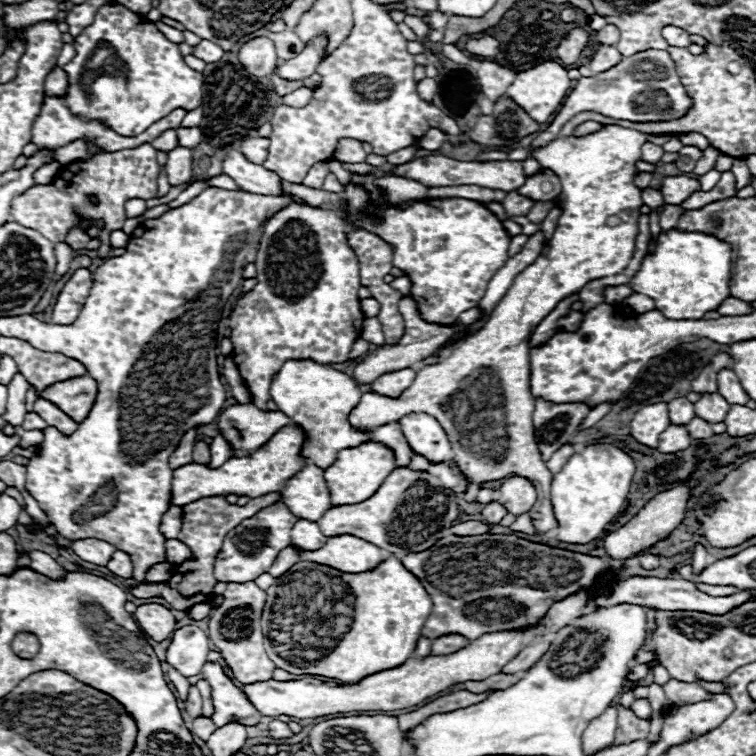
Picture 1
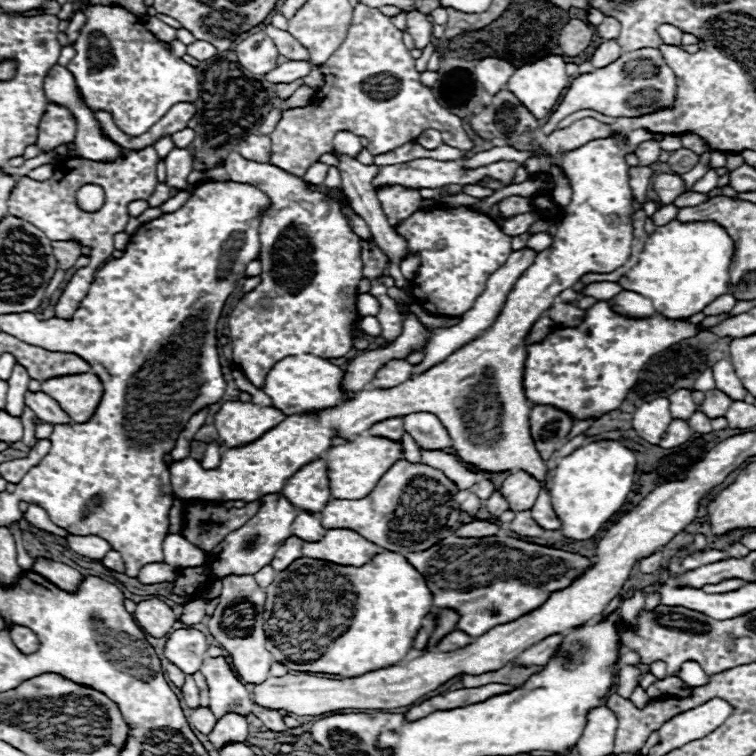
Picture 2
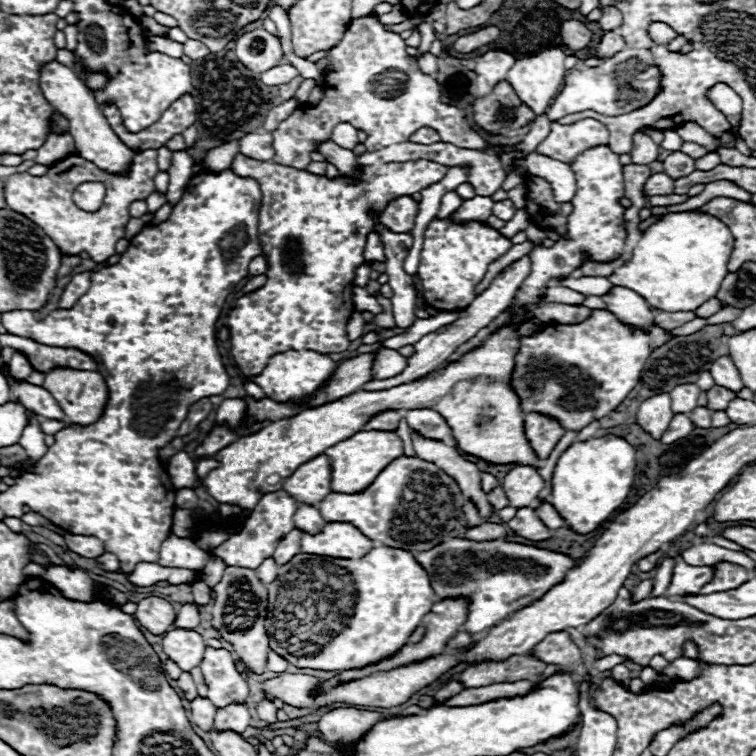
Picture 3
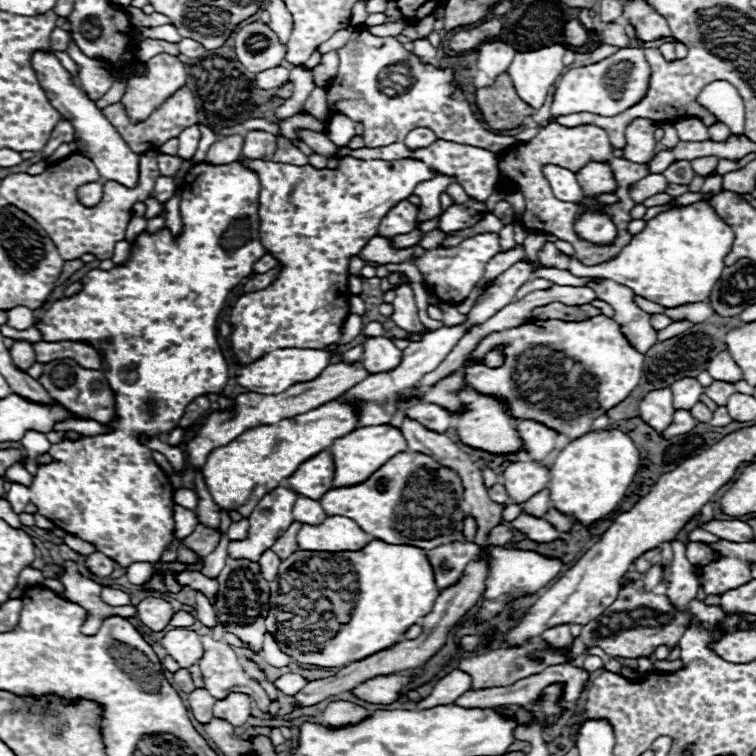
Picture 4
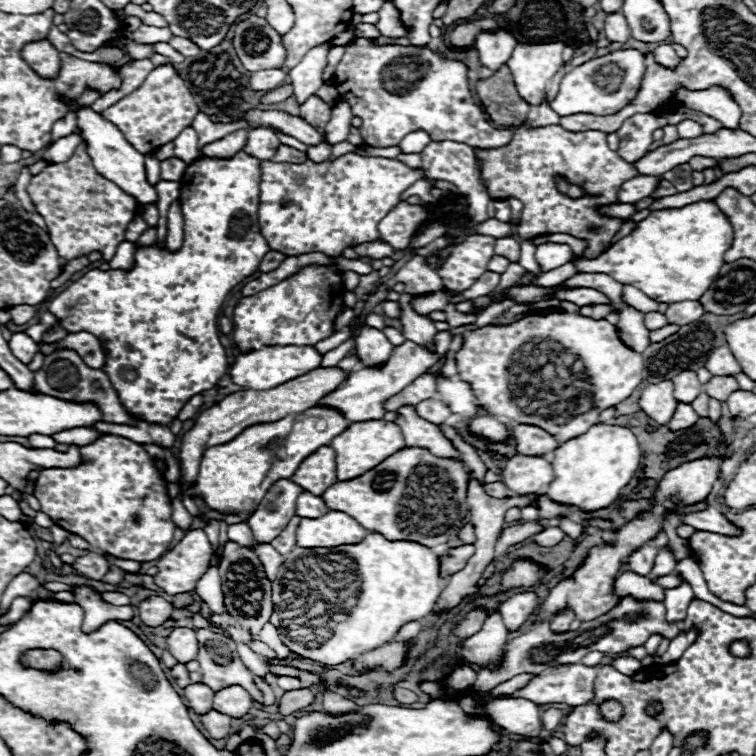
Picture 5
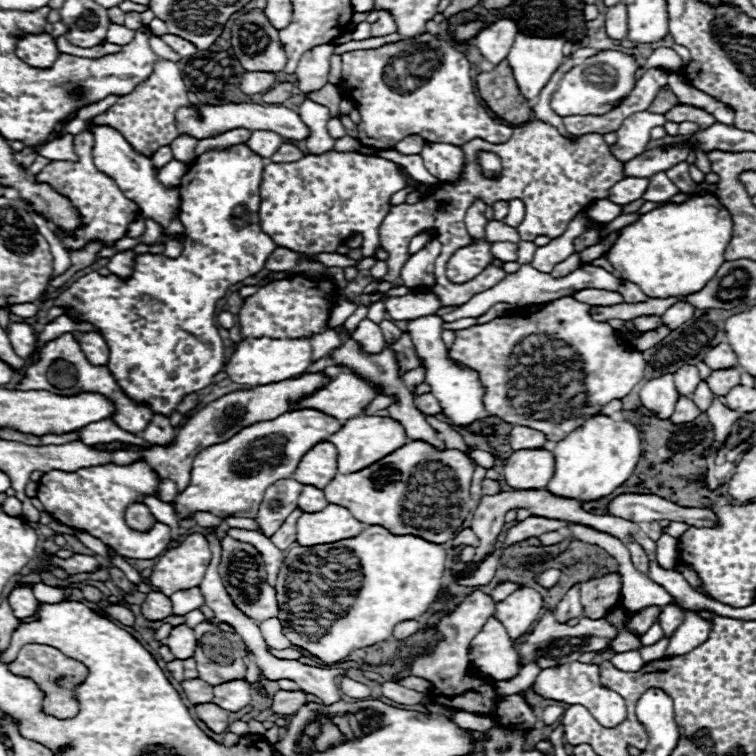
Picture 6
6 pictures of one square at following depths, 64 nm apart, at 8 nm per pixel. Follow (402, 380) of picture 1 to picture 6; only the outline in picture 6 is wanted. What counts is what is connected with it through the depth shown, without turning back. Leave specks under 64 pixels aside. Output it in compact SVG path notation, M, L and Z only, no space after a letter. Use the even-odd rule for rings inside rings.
M364 318L360 320L358 328L354 330L354 340L366 348L366 353L377 354L388 346L386 340L382 338L382 330L378 324L374 324L372 320Z

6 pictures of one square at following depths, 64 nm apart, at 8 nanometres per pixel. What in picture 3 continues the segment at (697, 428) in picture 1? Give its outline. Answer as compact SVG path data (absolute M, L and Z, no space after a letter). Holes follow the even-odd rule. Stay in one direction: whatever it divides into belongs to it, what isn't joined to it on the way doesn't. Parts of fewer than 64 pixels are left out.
M698 406L694 408L694 412L690 412L690 420L698 428L710 428L710 410L706 406Z

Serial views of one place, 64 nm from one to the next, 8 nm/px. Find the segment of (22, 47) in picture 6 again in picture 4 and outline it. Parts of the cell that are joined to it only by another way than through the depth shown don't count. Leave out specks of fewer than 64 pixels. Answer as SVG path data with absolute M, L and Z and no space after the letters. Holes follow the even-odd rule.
M34 52L32 68L36 70L38 80L40 80L42 88L46 90L54 108L58 108L58 112L74 124L74 130L76 130L74 136L78 140L78 150L94 162L100 176L104 180L116 180L128 188L134 188L138 184L140 154L130 150L130 146L124 142L124 138L118 134L118 130L104 118L102 110L98 110L94 106L94 102L88 100L76 84L72 84L68 70L60 64L56 54L54 52Z

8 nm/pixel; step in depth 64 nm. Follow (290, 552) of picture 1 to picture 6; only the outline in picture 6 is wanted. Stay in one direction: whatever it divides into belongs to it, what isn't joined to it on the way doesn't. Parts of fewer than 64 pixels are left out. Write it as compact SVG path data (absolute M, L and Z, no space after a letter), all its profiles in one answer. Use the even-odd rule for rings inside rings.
M294 508L294 512L290 512L290 516L282 522L282 528L278 528L278 532L274 532L274 536L270 540L276 548L286 550L292 546L292 542L296 542L296 520L300 514L302 514L302 510Z

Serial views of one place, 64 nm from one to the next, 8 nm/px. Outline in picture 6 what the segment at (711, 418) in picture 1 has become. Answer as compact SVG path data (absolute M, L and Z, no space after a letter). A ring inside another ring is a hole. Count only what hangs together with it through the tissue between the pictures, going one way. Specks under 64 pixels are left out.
M726 368L726 370L718 370L718 372L712 370L706 382L716 396L726 396L730 392L730 388L740 384L740 368Z

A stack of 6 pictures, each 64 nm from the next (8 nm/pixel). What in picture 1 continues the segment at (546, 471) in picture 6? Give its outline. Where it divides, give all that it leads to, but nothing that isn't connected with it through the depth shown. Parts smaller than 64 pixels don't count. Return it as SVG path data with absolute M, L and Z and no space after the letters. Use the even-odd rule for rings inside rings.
M510 476L504 480L502 488L494 490L494 500L502 502L506 510L514 516L528 512L536 502L536 488L524 476Z

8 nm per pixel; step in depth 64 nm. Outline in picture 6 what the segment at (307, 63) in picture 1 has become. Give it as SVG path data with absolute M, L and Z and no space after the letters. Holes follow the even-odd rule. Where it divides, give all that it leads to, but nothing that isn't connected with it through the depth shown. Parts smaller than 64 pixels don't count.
M244 72L240 80L240 88L246 94L266 92L276 84L276 74L272 72Z

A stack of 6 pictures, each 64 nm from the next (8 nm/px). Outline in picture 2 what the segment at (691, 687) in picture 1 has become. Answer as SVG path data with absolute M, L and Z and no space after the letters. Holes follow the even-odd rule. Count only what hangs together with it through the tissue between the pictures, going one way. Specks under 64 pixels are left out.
M666 676L664 680L656 680L654 686L656 686L662 694L670 694L670 696L684 696L686 690L690 688L690 686L686 686L680 678L676 678L676 676Z

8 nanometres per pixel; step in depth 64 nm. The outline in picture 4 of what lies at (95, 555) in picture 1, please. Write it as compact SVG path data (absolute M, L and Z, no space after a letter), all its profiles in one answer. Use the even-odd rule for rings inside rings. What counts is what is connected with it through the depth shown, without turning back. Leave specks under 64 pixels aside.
M68 534L68 536L66 536L66 544L68 544L74 552L84 554L84 556L88 556L90 552L96 552L96 548L94 548L90 542L86 542L86 540L82 540L82 538L74 536L74 534Z

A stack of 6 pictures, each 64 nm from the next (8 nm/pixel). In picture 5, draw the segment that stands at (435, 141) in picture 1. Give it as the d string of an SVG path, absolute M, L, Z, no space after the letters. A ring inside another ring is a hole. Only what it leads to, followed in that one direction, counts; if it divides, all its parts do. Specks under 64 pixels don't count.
M416 130L416 132L410 132L408 136L404 136L404 140L398 146L404 154L418 154L428 142L430 142L430 136L424 130Z

